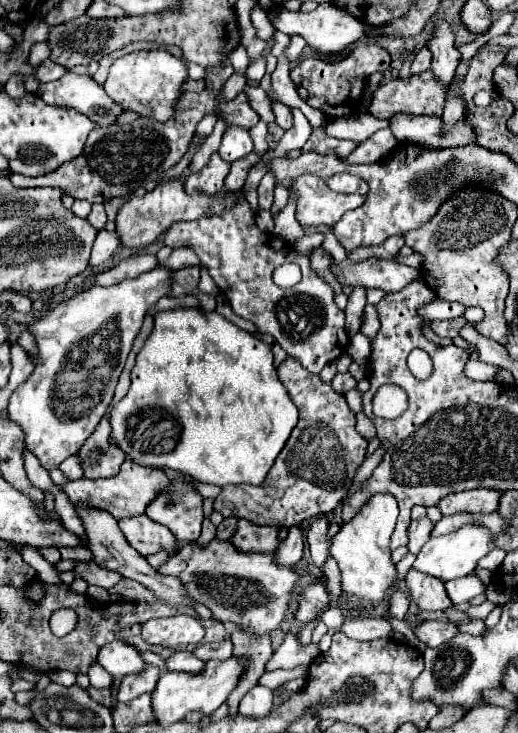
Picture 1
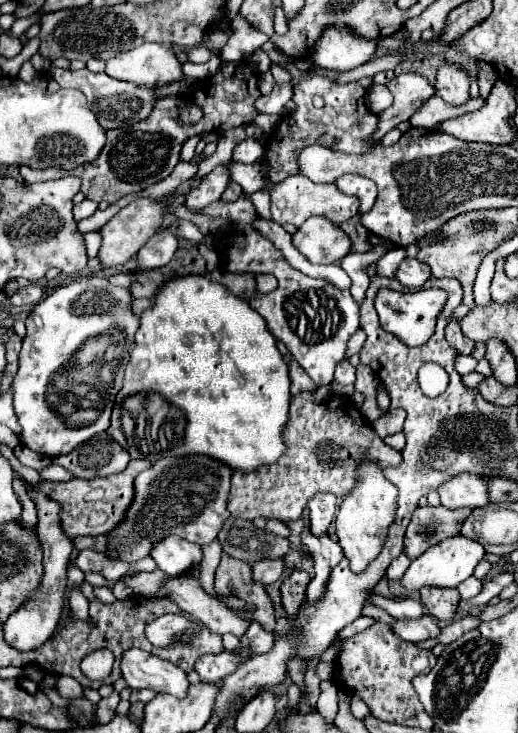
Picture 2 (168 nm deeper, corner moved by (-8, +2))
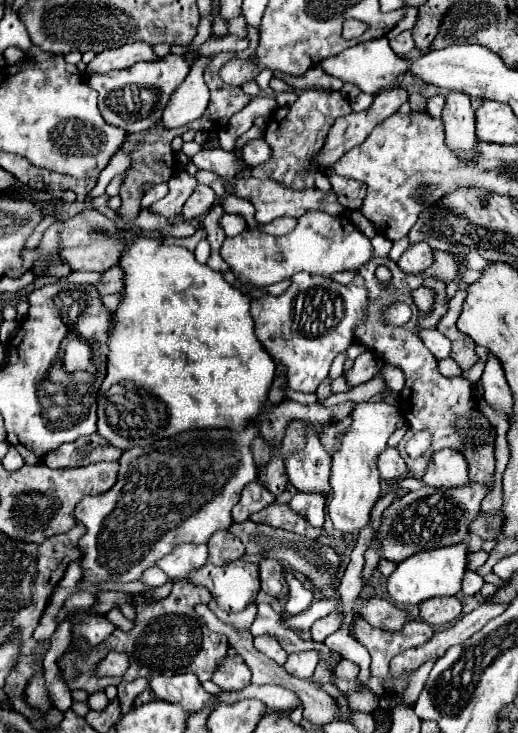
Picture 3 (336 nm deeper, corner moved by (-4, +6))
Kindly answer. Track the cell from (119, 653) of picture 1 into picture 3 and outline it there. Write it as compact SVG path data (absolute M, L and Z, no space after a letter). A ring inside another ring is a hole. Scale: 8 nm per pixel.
M176 674L172 678L154 676L150 678L150 688L158 698L180 704L190 714L198 712L208 700L212 700L212 696L204 692L194 674Z

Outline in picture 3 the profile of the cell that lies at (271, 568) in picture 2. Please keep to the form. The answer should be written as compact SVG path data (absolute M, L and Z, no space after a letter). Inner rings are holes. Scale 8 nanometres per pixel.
M236 560L228 566L214 566L208 562L184 580L192 582L194 586L208 588L220 608L244 610L250 602L256 600L260 590L258 576L258 564Z

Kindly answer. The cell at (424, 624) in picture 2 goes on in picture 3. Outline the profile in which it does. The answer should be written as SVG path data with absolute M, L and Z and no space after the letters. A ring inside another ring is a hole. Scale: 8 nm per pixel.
M372 598L368 604L362 608L362 618L368 620L372 626L386 630L386 632L400 632L406 622L410 622L410 612L404 608L398 608L396 604L382 600L382 598Z

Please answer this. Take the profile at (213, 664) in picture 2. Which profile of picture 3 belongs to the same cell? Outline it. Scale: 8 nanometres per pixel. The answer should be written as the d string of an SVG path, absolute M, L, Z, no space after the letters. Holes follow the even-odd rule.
M240 654L226 656L212 674L212 682L222 690L242 690L250 684L250 668L244 664Z

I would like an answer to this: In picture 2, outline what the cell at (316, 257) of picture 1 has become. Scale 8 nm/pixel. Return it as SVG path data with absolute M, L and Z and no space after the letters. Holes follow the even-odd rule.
M310 216L292 236L292 242L312 264L334 264L352 252L348 234L330 220L324 220L324 216Z

